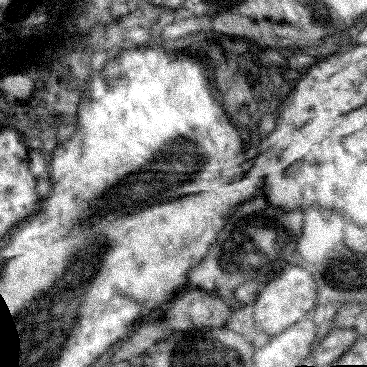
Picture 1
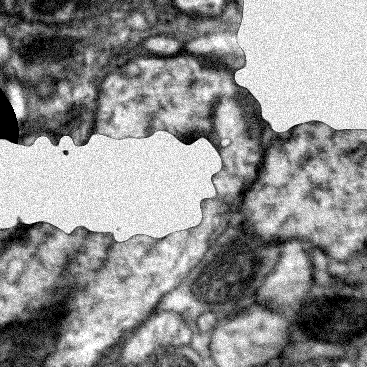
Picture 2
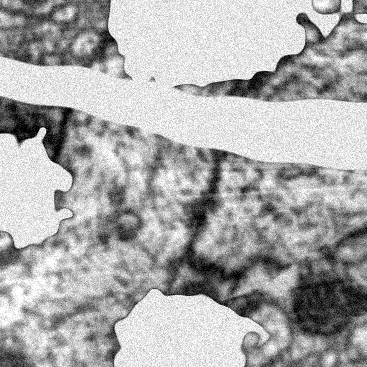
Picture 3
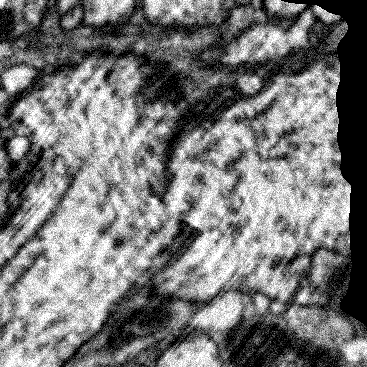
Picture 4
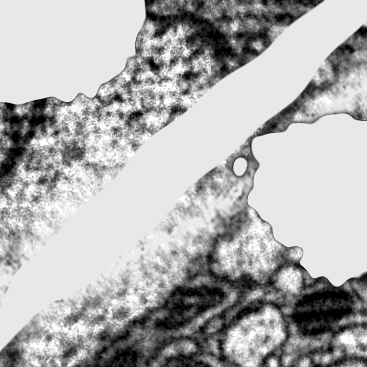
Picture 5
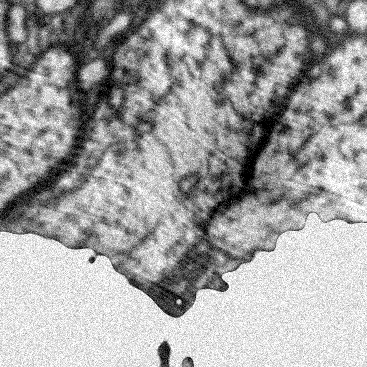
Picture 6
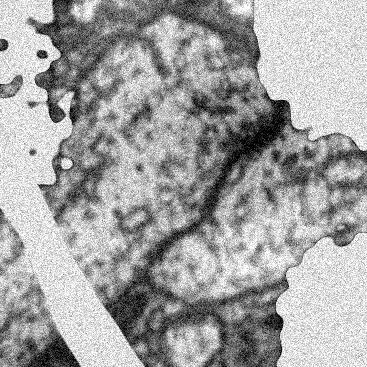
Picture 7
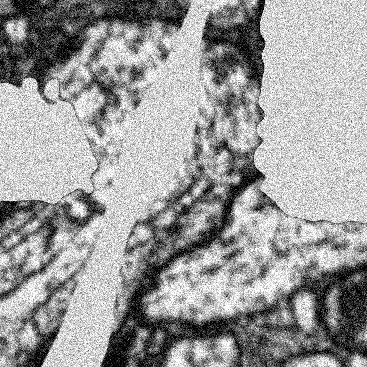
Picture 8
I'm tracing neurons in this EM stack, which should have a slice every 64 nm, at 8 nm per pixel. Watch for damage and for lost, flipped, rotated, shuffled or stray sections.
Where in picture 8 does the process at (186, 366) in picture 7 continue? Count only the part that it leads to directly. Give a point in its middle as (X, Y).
(198, 362)

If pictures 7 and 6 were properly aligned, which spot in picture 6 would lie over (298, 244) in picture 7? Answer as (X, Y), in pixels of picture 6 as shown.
(355, 188)

